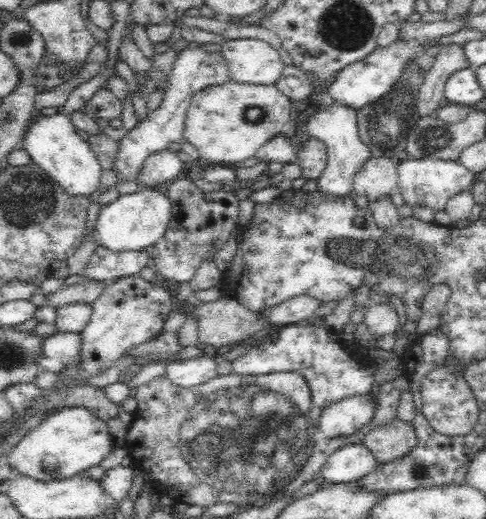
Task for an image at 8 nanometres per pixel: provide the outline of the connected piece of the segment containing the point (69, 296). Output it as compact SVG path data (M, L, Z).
M89 279L80 284L64 286L57 292L46 294L49 307L59 309L76 303L91 305L105 291L105 281Z

